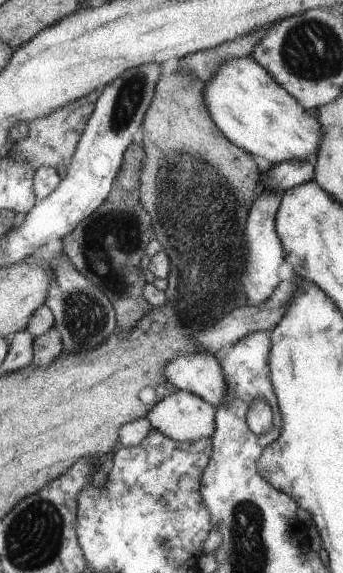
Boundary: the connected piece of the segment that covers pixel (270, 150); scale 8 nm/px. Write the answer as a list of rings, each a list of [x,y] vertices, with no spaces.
[[[251,56],[244,59],[226,61],[210,79],[206,86],[207,107],[216,126],[237,147],[251,155],[256,155],[274,166],[284,162],[311,161],[319,155],[324,141],[324,127],[315,115],[304,108],[294,96],[278,84],[268,71]]]

